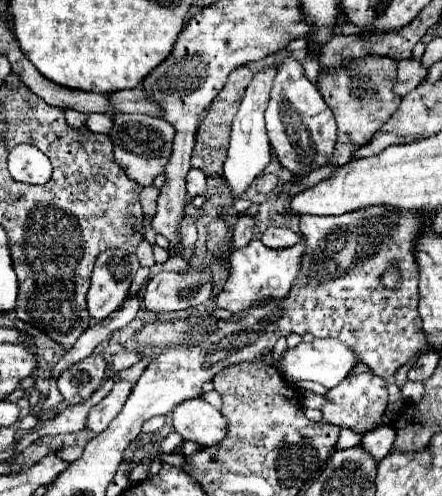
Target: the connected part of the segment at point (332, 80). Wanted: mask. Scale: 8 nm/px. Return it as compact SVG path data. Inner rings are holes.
M369 55L361 59L353 59L347 67L341 67L339 71L333 73L321 73L319 77L319 91L327 105L331 107L337 127L339 127L339 137L337 137L337 147L329 159L329 163L335 166L343 166L349 161L353 151L363 147L365 143L371 141L371 137L383 127L383 123L393 115L393 111L399 107L401 99L391 91L393 79L395 79L395 65L397 61L391 57L383 55Z

